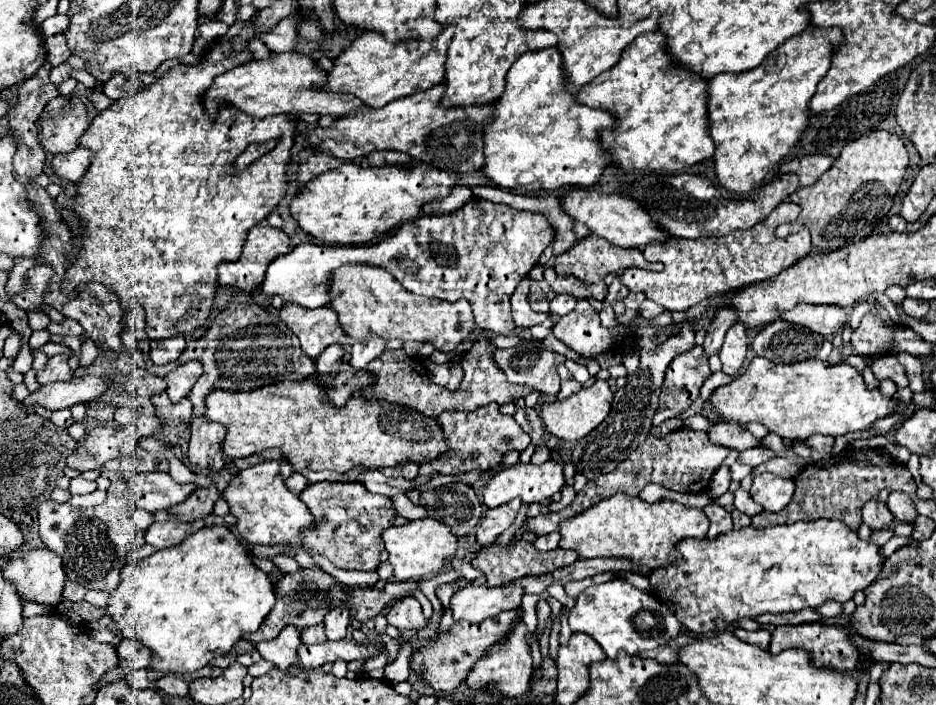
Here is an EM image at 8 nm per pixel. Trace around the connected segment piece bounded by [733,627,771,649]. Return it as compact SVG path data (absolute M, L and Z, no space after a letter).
M737 627L733 633L735 633L735 637L743 639L743 641L747 641L747 643L751 643L751 645L759 645L759 647L763 647L763 649L767 649L767 647L769 647L771 633L769 633L767 629L759 629L759 631L751 633L751 631L745 631L745 629Z

